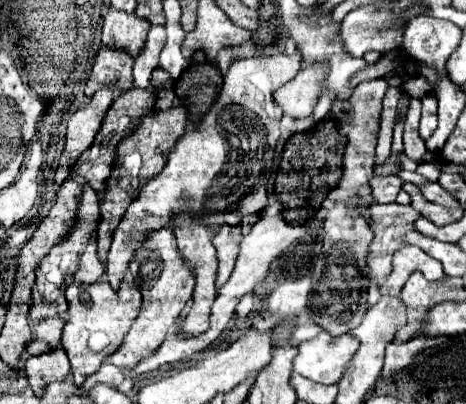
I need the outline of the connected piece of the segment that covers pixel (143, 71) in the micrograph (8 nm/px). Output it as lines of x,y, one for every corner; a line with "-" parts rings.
152,25
148,31
148,39
140,51
140,55
134,59
134,85
148,89
150,87
150,75
158,67
158,55
164,47
166,31
162,25

